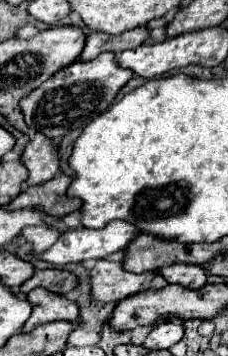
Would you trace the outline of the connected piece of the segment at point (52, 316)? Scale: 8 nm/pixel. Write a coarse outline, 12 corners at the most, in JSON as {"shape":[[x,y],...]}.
{"shape":[[33,289],[23,331],[51,321],[75,321],[79,305],[49,289]]}

